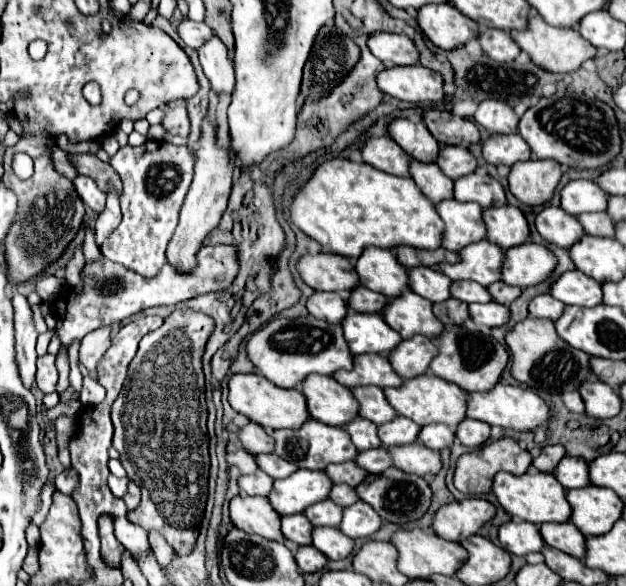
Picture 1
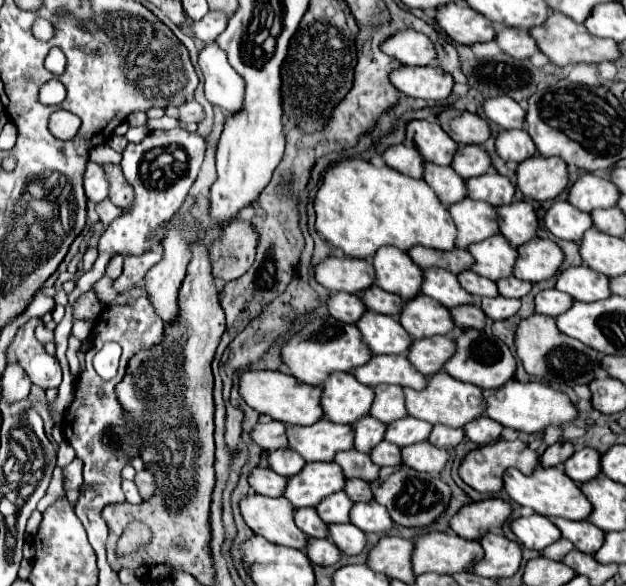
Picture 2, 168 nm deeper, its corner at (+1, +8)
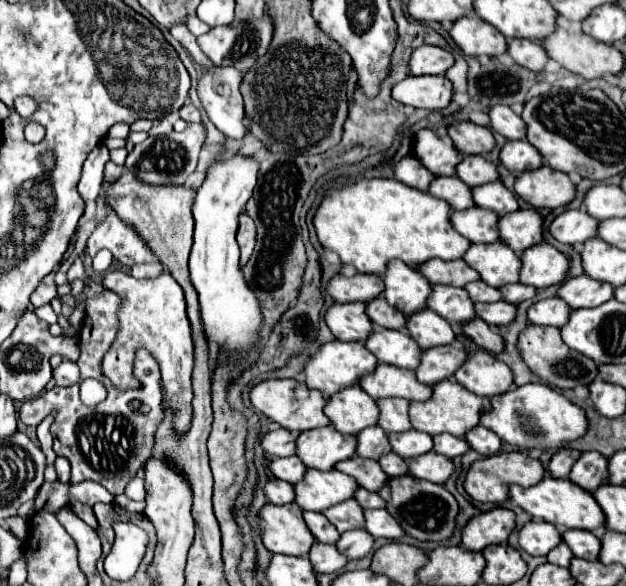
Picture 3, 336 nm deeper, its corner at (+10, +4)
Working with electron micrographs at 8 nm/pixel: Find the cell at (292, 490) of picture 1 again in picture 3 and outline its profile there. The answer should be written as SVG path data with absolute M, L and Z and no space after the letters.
M308 469L306 477L294 485L296 503L306 511L324 511L332 505L348 501L354 497L358 487L360 485L354 477L344 475L338 469Z

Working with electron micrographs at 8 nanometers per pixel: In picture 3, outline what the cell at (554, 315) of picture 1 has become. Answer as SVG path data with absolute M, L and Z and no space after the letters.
M560 297L538 301L538 303L534 303L528 309L530 323L544 325L544 327L548 327L548 325L552 325L552 327L564 327L568 323L568 317L570 317L570 307Z

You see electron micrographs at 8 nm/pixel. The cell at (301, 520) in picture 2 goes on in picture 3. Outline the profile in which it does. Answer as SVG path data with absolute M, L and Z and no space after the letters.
M304 511L304 521L306 521L308 529L312 531L312 535L316 537L316 541L322 541L322 543L336 543L336 541L340 539L338 529L336 529L322 513Z

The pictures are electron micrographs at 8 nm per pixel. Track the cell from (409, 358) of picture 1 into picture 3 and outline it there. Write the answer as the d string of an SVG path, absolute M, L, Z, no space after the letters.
M452 345L426 349L422 353L420 367L416 369L416 377L424 385L430 385L432 387L434 383L440 383L444 379L450 379L456 373L456 369L460 367L460 363L466 361L466 357L468 357L466 351L454 349Z

